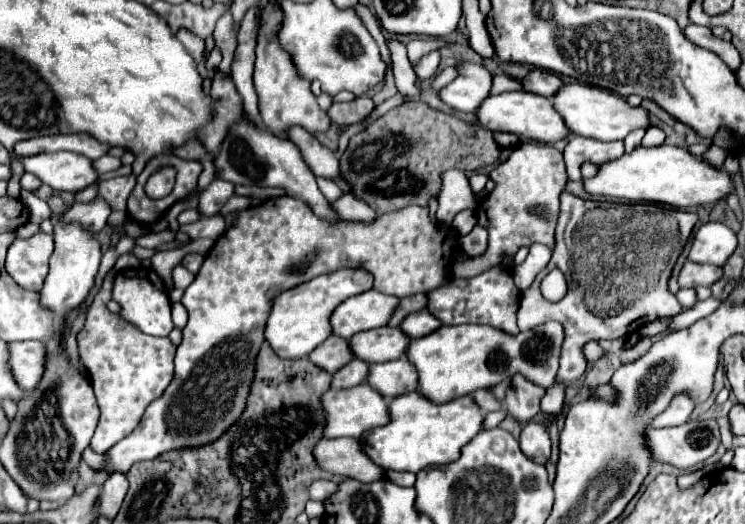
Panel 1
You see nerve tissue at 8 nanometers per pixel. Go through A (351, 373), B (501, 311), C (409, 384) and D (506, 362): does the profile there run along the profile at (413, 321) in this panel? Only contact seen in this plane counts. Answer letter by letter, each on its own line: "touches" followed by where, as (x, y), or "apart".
A: apart
B: touches (434, 316)
C: apart
D: touches (426, 334)

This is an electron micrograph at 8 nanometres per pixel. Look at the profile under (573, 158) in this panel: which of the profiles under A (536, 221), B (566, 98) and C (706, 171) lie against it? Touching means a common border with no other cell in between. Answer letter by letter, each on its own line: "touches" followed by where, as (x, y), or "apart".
A: touches (565, 165)
B: touches (596, 139)
C: touches (610, 159)

